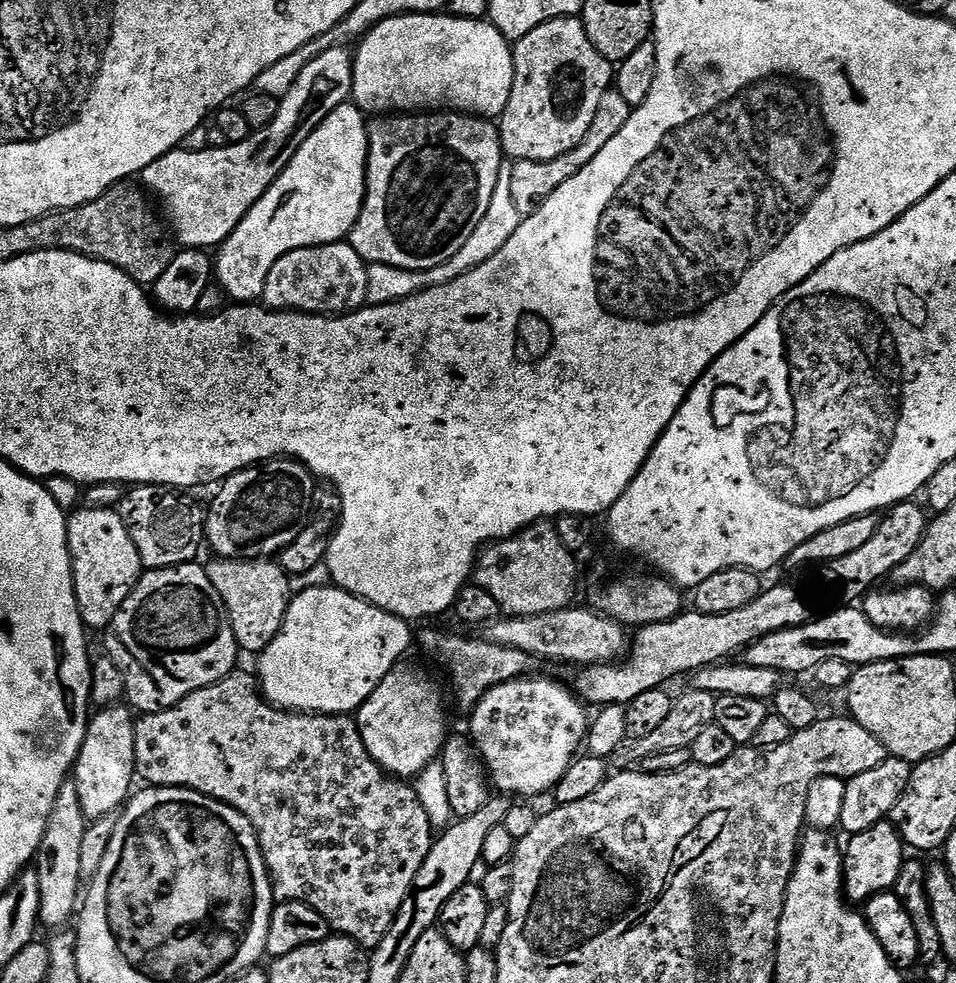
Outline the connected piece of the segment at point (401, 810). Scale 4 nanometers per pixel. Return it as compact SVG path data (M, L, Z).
M233 671L231 676L192 692L180 704L172 708L164 708L161 712L150 712L136 720L136 775L143 783L157 788L193 788L204 796L213 796L223 804L230 804L246 817L256 831L260 840L260 853L264 855L264 864L268 868L270 888L276 891L276 900L287 902L298 900L309 904L322 918L326 918L329 929L333 933L355 940L361 948L371 950L377 948L386 938L402 902L412 892L414 882L418 878L418 870L422 870L422 862L430 854L434 843L434 827L415 787L403 779L384 771L380 763L368 753L362 742L360 725L351 715L325 716L323 714L305 714L295 710L281 710L275 704L268 703L262 695L257 677L248 672Z

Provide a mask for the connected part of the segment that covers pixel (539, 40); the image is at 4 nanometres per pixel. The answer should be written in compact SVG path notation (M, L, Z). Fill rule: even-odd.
M563 16L530 30L530 34L515 41L512 57L514 86L510 90L510 102L506 102L504 113L498 118L500 144L505 157L513 161L551 162L575 153L594 122L594 114L598 114L598 102L602 102L602 94L613 87L613 61L607 60L594 47L584 29L583 19L575 16Z

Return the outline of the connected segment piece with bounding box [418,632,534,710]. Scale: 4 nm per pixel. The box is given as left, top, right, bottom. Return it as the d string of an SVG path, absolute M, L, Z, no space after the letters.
M452 632L419 633L418 644L421 644L438 663L452 671L452 684L456 687L456 696L466 710L472 710L494 686L518 680L529 675L533 657L522 650L512 650L506 646L492 644L486 638L467 640L464 636L455 636Z

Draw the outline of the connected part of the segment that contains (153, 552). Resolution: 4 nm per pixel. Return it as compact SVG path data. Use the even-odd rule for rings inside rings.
M142 484L131 489L132 492L121 504L118 511L132 535L132 541L136 549L140 551L140 558L145 569L174 568L177 564L191 564L197 559L200 552L200 544L206 540L206 516L194 501L191 495L183 491L166 488L163 484Z

